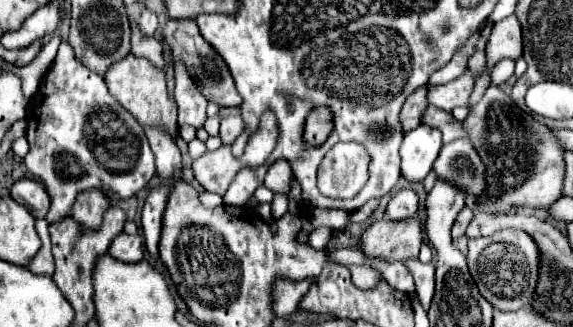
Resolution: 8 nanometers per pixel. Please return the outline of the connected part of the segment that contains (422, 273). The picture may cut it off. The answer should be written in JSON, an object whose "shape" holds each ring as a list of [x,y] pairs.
{"shape":[[[410,259],[406,261],[406,267],[412,271],[416,281],[416,295],[422,307],[428,311],[434,295],[434,263],[422,263],[420,259]]]}

